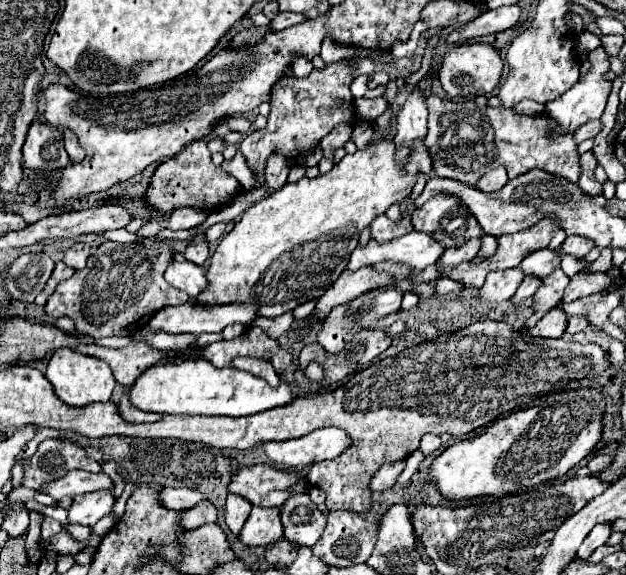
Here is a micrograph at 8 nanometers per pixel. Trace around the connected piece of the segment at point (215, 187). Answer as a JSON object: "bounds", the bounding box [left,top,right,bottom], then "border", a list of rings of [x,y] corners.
{"bounds":[145,140,241,214],"border":[[[197,140],[185,146],[185,150],[181,150],[175,158],[169,158],[163,164],[159,164],[145,194],[145,202],[161,210],[163,214],[171,214],[175,208],[185,206],[213,212],[231,204],[239,188],[241,184],[231,174],[227,174],[225,170],[215,170],[211,158],[207,158],[207,142]]]}

